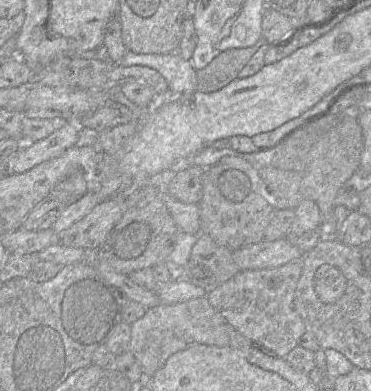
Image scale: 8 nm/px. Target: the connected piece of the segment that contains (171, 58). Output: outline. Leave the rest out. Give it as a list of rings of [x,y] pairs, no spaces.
[[[126,51],[121,66],[147,66],[158,71],[167,81],[171,94],[180,95],[197,91],[197,70],[190,60],[183,59],[176,51],[167,54],[136,54]]]

